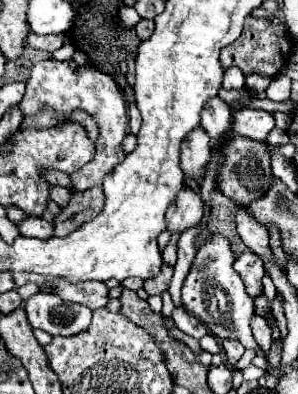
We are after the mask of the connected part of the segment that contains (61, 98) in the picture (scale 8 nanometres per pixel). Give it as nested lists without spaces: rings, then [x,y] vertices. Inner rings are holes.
[[[39,61],[31,69],[31,77],[27,81],[27,91],[25,97],[19,103],[19,109],[23,111],[23,117],[27,115],[37,115],[45,109],[51,109],[59,123],[69,123],[71,113],[81,109],[89,113],[97,125],[99,125],[99,137],[95,141],[95,155],[91,163],[85,163],[79,171],[73,171],[69,177],[73,181],[73,187],[69,187],[69,193],[81,193],[85,189],[91,189],[95,185],[101,185],[101,179],[113,171],[117,163],[123,161],[125,153],[121,149],[121,141],[127,135],[129,129],[129,115],[127,115],[127,103],[119,91],[119,85],[113,81],[111,75],[95,69],[93,65],[77,65],[75,61]]]

